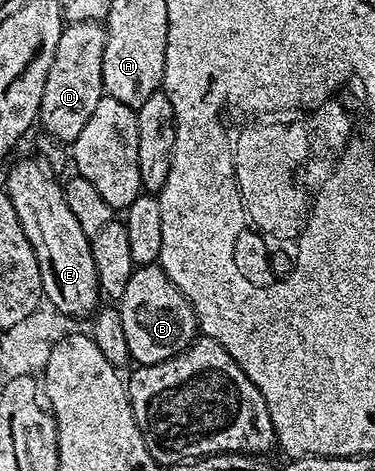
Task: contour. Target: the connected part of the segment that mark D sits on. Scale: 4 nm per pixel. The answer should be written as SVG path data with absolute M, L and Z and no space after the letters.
M75 21L62 30L60 47L56 47L56 59L52 59L48 83L44 83L44 99L40 103L40 125L59 143L73 143L76 135L84 131L84 123L88 123L92 111L96 111L96 103L100 103L104 95L105 42L106 30L96 21Z

